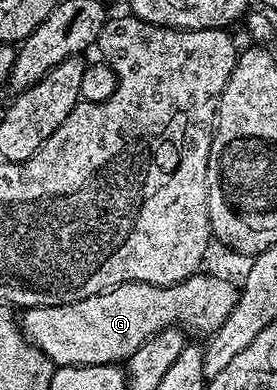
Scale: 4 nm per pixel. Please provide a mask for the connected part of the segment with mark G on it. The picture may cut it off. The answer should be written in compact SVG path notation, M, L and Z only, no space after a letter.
M206 272L194 274L176 286L123 282L112 290L64 306L32 306L21 314L21 329L46 358L60 366L110 366L127 359L157 332L167 326L196 330L210 336L225 324L237 301L236 283Z

